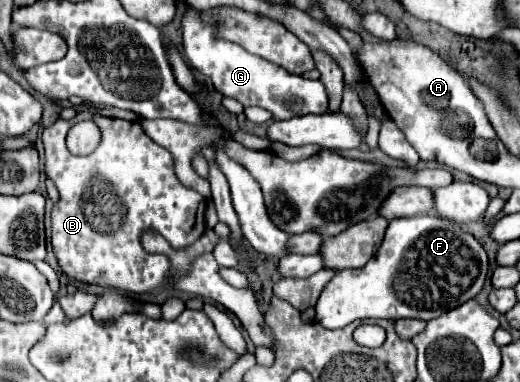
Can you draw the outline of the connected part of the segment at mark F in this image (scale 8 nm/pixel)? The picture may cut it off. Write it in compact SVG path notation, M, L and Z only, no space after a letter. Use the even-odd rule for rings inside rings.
M436 215L392 219L380 249L362 269L342 269L336 273L336 277L332 277L332 281L328 281L328 285L322 289L318 297L314 321L324 325L326 329L344 327L356 319L396 321L402 317L414 317L414 319L428 321L440 317L440 313L446 313L470 301L482 289L486 281L486 273L488 273L486 251L470 233L462 231L460 225Z

